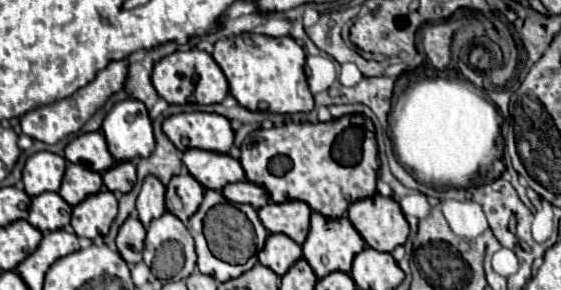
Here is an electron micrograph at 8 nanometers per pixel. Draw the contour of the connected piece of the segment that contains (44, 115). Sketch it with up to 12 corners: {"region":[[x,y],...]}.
{"region":[[110,61],[74,95],[28,111],[22,133],[54,145],[114,95],[130,63]]}

